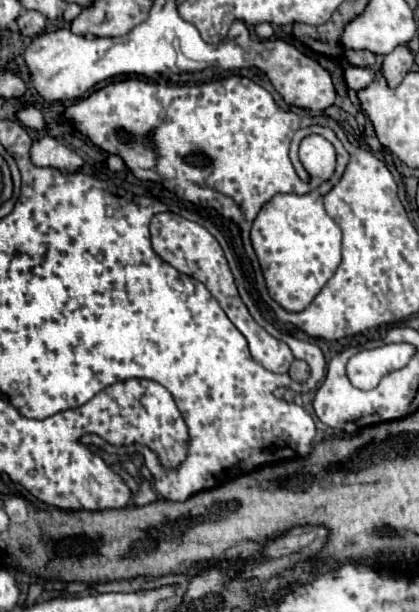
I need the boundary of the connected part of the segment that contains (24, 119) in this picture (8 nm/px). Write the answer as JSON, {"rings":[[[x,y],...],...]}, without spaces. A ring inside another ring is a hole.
{"rings":[[[26,107],[18,113],[18,119],[20,123],[24,123],[26,127],[32,127],[32,129],[44,129],[44,117],[42,117],[42,111],[36,109],[36,107]]]}

